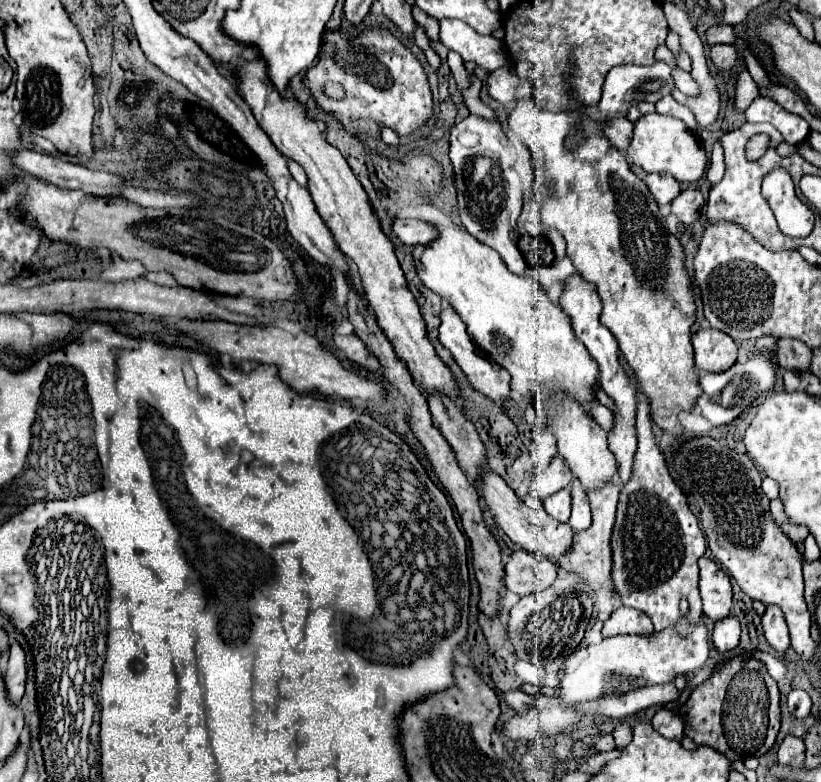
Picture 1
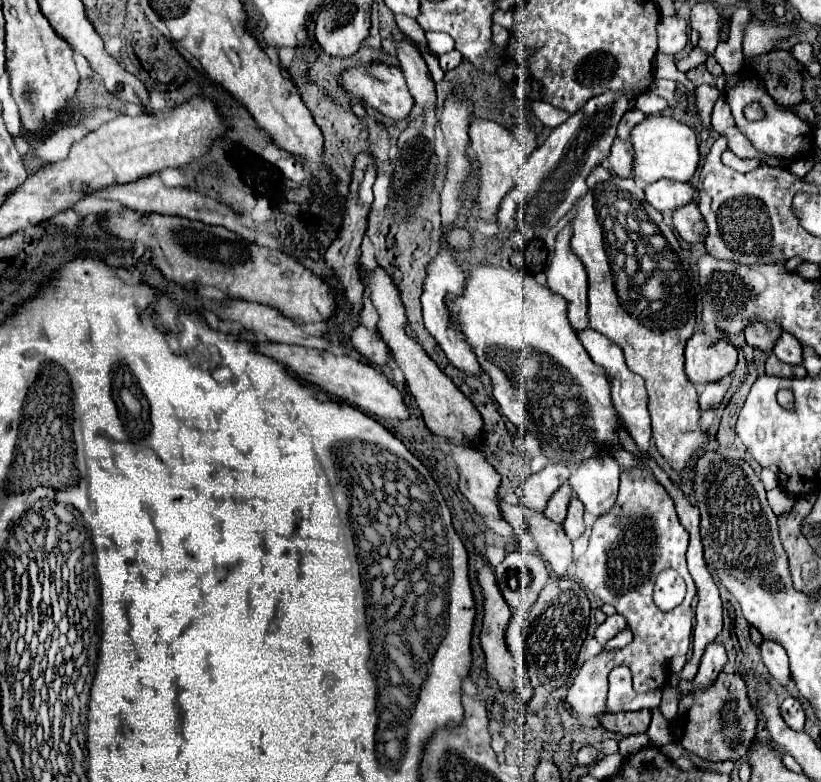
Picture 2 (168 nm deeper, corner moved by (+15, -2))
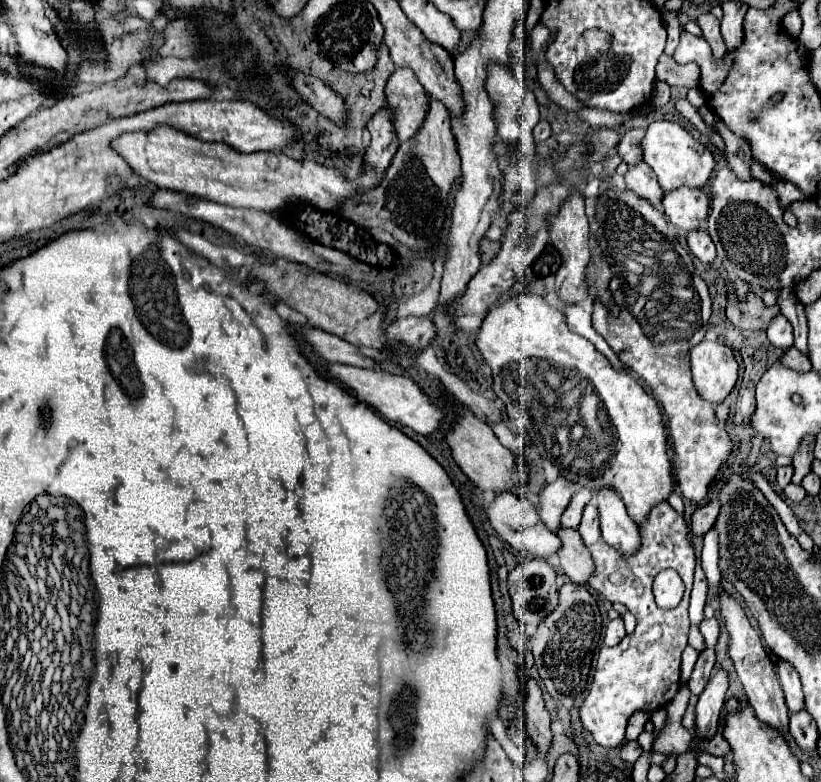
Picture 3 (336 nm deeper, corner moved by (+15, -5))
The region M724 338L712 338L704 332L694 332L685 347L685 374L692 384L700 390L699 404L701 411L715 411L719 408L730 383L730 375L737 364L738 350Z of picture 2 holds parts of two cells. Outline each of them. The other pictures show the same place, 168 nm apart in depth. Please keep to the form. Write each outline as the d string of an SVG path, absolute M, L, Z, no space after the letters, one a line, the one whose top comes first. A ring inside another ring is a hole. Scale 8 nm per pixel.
M694 332L685 347L685 374L698 390L706 384L730 378L737 364L738 350L724 338Z
M725 378L717 380L717 382L712 382L711 384L706 384L699 393L701 411L715 411L716 408L719 408L723 398L725 398L729 383L730 380Z

